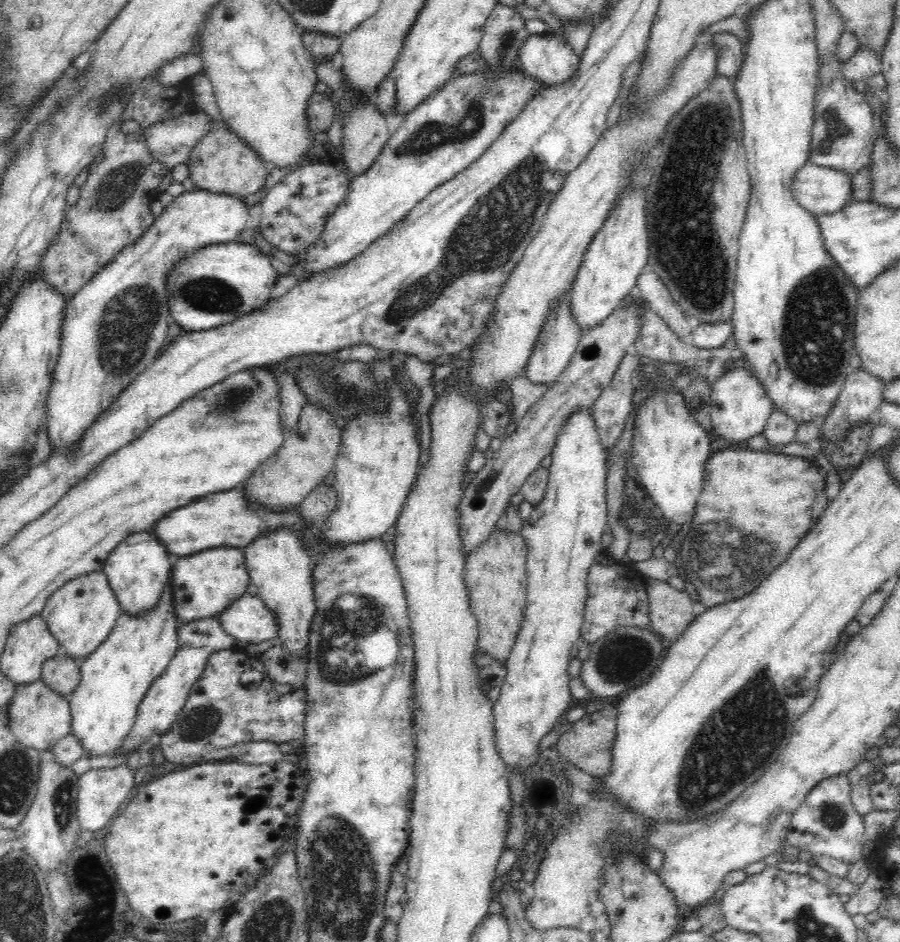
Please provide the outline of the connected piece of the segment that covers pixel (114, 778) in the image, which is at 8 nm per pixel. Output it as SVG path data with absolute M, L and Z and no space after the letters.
M126 764L116 768L90 769L78 778L78 819L82 829L100 830L107 826L116 813L122 808L120 805L128 798L132 790L134 773Z

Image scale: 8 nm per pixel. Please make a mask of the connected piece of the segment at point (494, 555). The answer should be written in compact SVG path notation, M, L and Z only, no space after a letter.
M495 528L488 540L474 549L465 560L462 579L464 579L466 593L468 593L468 607L472 609L472 613L476 615L476 621L478 621L477 650L490 655L490 661L505 662L516 643L521 622L524 620L524 609L527 603L526 554L526 543L524 543L521 533L498 531Z

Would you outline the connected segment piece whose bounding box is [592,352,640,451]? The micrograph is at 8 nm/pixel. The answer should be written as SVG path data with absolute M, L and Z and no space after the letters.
M636 352L624 354L611 384L594 402L592 415L594 415L598 435L600 435L600 445L604 451L612 449L624 433L624 420L632 409L634 376L639 366L639 357Z

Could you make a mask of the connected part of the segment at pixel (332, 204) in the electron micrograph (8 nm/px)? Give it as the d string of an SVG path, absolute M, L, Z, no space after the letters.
M303 164L276 183L261 200L259 230L270 245L290 256L298 256L322 234L323 226L349 191L350 178L328 164Z

